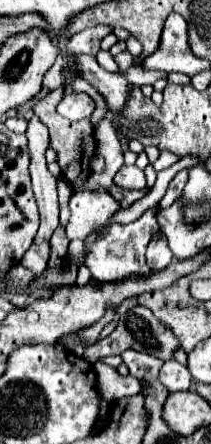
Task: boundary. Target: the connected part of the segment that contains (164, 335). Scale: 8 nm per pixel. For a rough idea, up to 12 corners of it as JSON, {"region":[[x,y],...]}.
{"region":[[148,307],[120,315],[116,329],[84,359],[120,355],[126,349],[172,359],[180,343]]}

